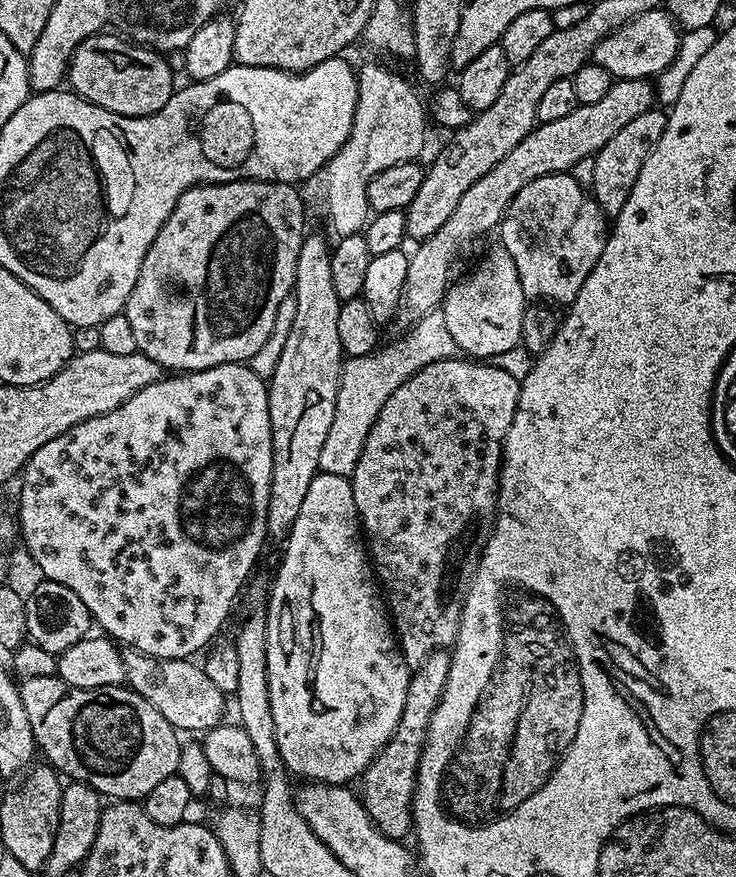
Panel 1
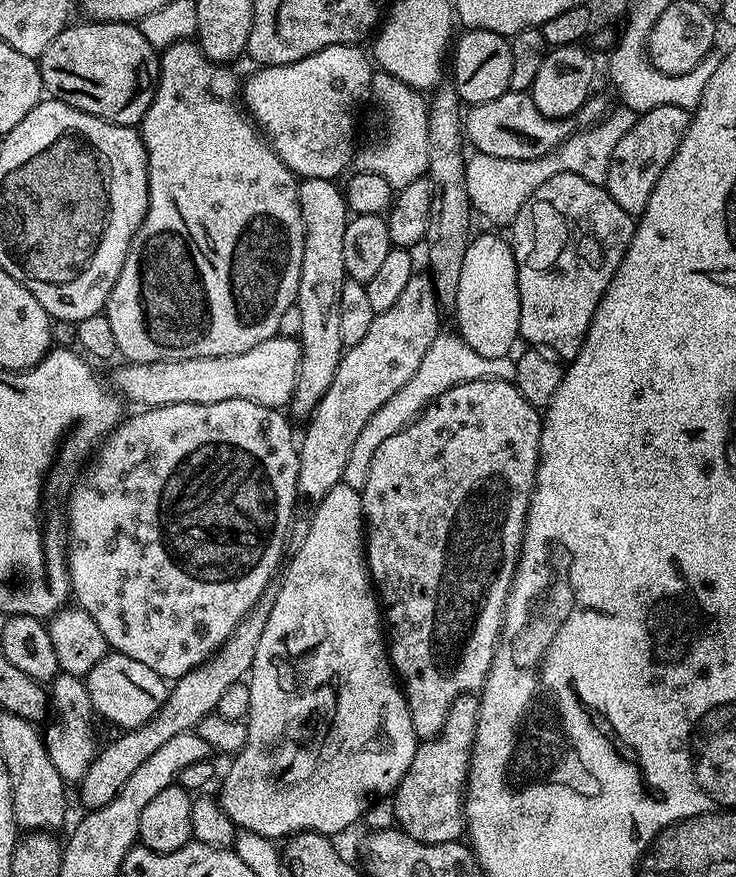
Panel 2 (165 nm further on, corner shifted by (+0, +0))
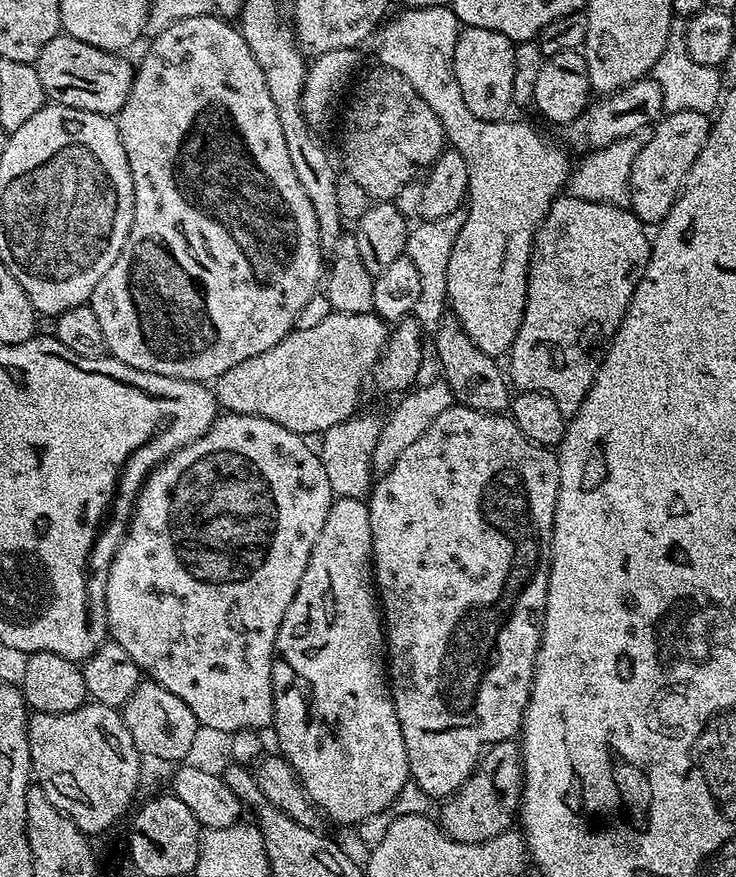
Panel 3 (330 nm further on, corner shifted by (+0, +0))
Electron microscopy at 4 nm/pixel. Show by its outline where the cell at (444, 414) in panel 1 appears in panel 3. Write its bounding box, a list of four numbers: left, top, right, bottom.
[366,403,558,798]

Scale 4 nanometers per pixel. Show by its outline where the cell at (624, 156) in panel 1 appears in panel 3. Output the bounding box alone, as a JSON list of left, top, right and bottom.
[627,109,712,226]

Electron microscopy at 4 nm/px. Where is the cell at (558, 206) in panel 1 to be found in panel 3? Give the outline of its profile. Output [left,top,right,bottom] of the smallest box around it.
[506,194,652,418]

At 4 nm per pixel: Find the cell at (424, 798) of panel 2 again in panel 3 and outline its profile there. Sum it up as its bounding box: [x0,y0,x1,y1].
[438,739,524,844]

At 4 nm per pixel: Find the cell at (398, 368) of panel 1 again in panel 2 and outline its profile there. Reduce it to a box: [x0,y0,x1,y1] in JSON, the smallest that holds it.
[343,330,516,492]

